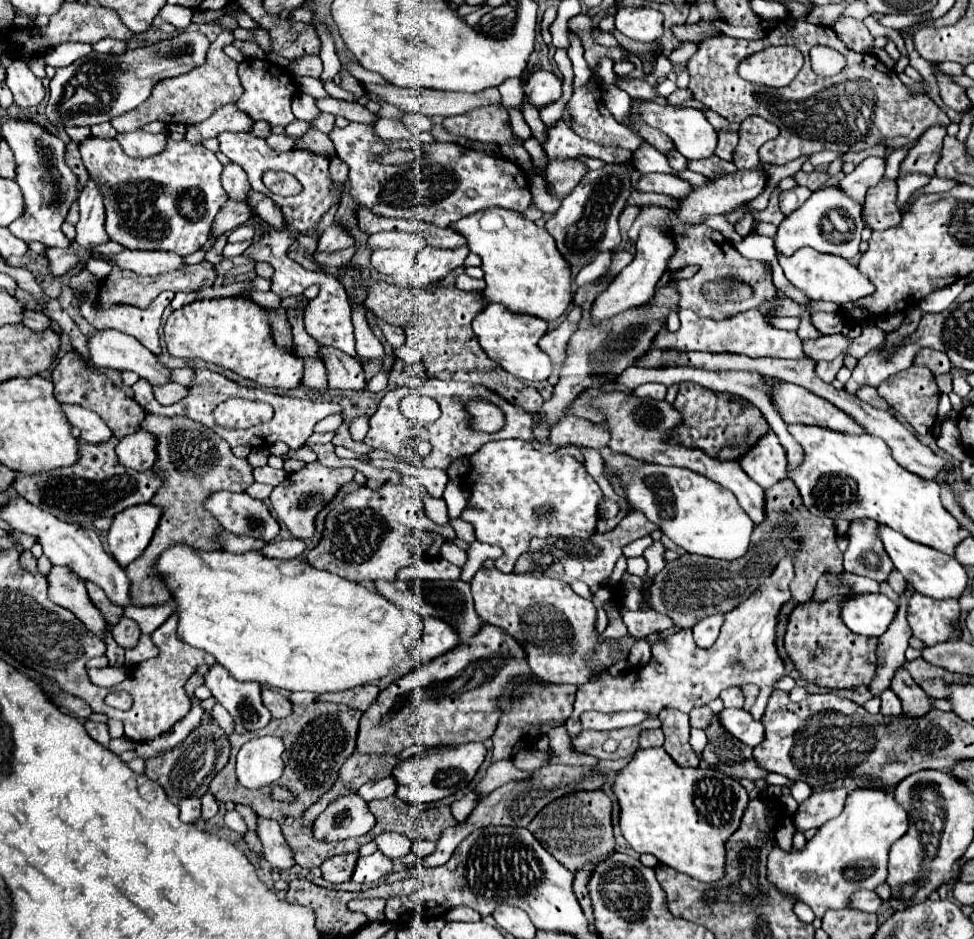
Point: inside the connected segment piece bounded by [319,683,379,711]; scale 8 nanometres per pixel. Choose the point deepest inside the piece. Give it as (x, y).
(360, 698)

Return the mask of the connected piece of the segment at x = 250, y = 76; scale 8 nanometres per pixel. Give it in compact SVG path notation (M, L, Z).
M245 59L243 63L239 63L239 79L245 91L237 101L237 107L243 113L251 115L253 121L267 121L271 127L287 127L295 119L291 113L291 101L295 97L297 87L285 67L269 59Z

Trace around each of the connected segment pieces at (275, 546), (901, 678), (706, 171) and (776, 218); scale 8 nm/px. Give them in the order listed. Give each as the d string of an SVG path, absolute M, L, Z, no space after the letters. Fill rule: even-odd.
M285 539L285 541L273 541L267 543L261 553L265 557L273 557L273 559L295 559L301 557L305 551L305 543L301 539Z
M899 667L899 671L895 671L895 675L891 679L891 691L895 695L899 695L899 699L903 703L903 711L909 717L925 715L931 709L929 697L925 695L925 691L921 691L917 687L917 683L911 679L911 675L907 673L905 667Z
M715 155L707 157L707 159L699 159L699 161L689 161L687 167L691 171L697 171L697 173L709 177L709 179L711 177L715 179L715 175L727 175L731 171L737 171L737 167L731 161L723 161L723 159L715 157Z
M771 197L767 209L763 209L763 211L751 211L751 215L753 215L755 221L769 221L769 223L773 223L773 225L781 225L781 221L785 219L783 211L779 209L777 197Z

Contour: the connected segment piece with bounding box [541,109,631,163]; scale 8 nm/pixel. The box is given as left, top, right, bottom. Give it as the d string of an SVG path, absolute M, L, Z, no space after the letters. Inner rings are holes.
M569 109L563 111L561 119L555 125L545 125L545 139L541 143L547 163L551 159L573 159L577 155L591 155L607 163L623 163L629 159L629 150L618 147L605 147L591 141L583 141L577 133L571 131Z

